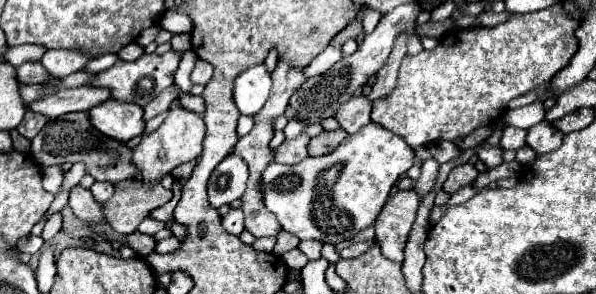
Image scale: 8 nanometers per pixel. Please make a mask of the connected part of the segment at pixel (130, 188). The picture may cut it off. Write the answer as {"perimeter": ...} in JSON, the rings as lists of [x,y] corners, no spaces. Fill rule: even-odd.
{"perimeter":[[[125,179],[115,183],[115,193],[103,203],[107,223],[117,233],[133,233],[139,221],[153,209],[169,201],[169,191],[163,185],[145,189],[141,181]]]}

